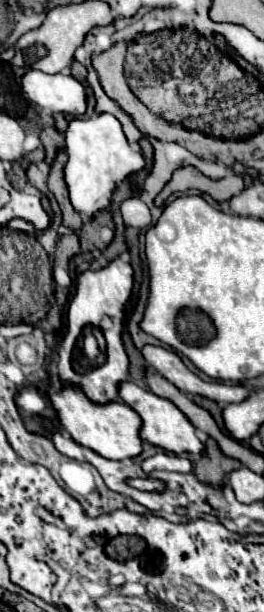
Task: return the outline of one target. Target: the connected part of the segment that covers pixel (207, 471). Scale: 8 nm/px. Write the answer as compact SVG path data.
M214 439L206 441L206 455L202 457L202 461L198 461L194 465L194 473L200 481L204 481L206 485L220 485L224 481L224 477L232 471L232 469L240 469L240 461L232 459L232 457L224 457L224 453L220 453L220 447L216 445Z

